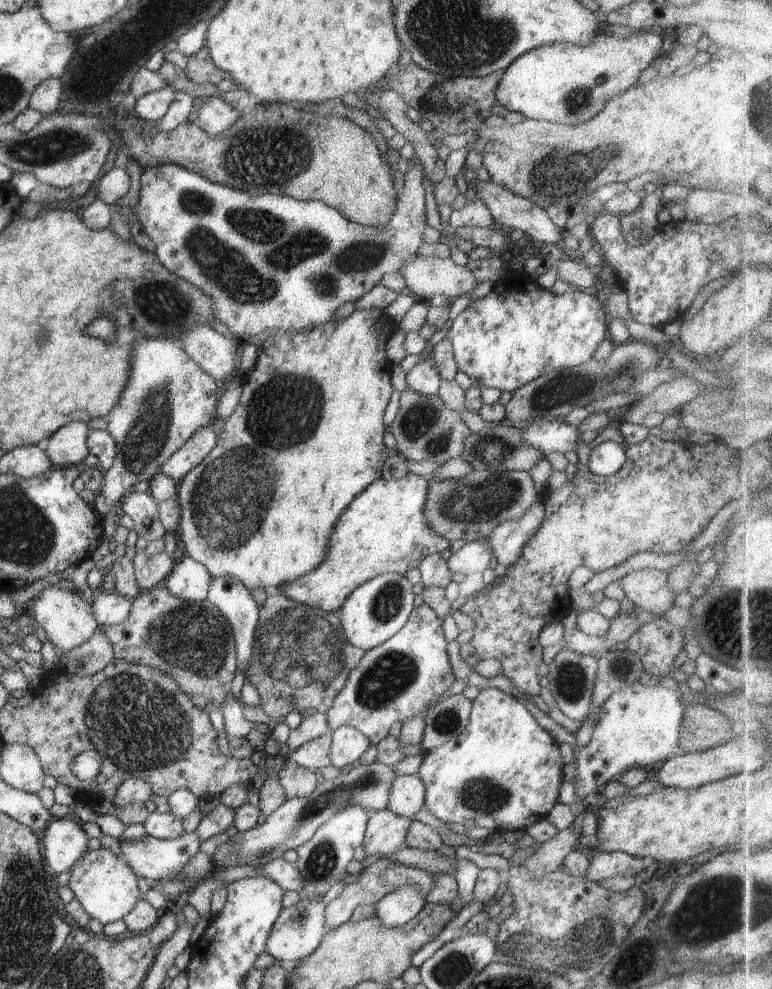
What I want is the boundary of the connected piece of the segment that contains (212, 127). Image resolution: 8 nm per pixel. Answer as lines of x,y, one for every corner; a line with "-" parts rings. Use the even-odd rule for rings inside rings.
208,98
200,105
197,105
194,99
193,103
198,112
196,124
208,134
214,135
224,132
226,128
230,128
230,124
234,124
242,116
237,107
229,104
225,98

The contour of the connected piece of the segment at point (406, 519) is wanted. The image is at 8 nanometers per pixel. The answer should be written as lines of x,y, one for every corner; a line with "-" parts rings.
408,473
400,480
384,480
381,477
370,484
354,498
354,501
340,516
336,527
330,534
326,558
312,572
304,574
292,582
286,582
284,586
280,586
279,590
282,590
284,596
288,596
294,602
318,608
318,610
338,613
344,600
349,598
358,586
383,573
404,575
408,570
418,567
418,564
425,560
426,556
450,549
450,540
436,534
425,520
425,501
428,497
428,490
429,480
413,473

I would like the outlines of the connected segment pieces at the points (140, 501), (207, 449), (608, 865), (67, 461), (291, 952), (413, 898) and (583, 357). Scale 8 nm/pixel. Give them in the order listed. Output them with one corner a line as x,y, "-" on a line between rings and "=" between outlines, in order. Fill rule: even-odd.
132,492
122,501
122,510
134,520
135,530
140,534
166,534
159,520
158,502
148,493
=
206,426
194,432
193,436
166,460
159,469
161,473
180,482
192,469
198,466
202,460
216,447
218,430
=
620,851
601,852
590,861
586,880
600,884
602,880
618,874
635,877
642,870
650,868
652,864
654,860
648,857
638,858
=
71,421
53,436
43,439
37,446
48,454
54,467
74,467
75,465
82,467
82,462
90,454
87,439
91,430
83,421
=
305,899
300,900
290,908
283,909
279,918
275,921
270,936
268,936
265,953
275,960
289,963
304,960
306,956
310,956
318,948
318,944
322,942
322,938
326,934
326,908
326,904
322,901
308,901
=
404,884
375,904
375,914
386,927
398,927
422,911
425,897
413,884
=
515,270
510,273
508,272
502,281
494,283
490,294
484,296
484,298
474,299
474,302
472,302
466,310
461,314
458,314
456,320
452,322
452,326
450,326
450,330
448,330
445,339
451,343
455,362
459,371
466,374
470,379
476,382
478,386
491,387
500,390
502,393
504,391
514,393
516,389
519,389
521,386
524,386
549,372
578,366
588,362
588,360
593,357
594,352
596,352
596,348
608,338
608,319
608,312
606,311
601,298
598,298
597,295
586,294
586,292
582,292
582,290
578,288
569,288
562,295
554,294
554,292
548,292
548,290
536,286
535,281
529,278
528,275
524,274
523,271

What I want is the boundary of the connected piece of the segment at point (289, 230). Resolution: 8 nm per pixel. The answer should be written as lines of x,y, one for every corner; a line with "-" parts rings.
158,164
158,166
147,166
142,168
140,178
140,192
139,200
136,204
135,211
138,217
141,230
154,242
154,254
160,260
160,264
182,278
187,280
190,284
194,284
196,288
204,291
204,294
210,298
212,302
212,312
220,322
225,324
233,334
236,340
240,341
243,337
256,336
260,332
267,330
280,330
280,331
296,331
296,330
310,330
315,325
323,325
325,322
330,321
334,312
343,304
348,302
356,302
362,298
364,294
368,294
372,288
381,284
382,278
385,274
392,274
394,271
402,270
402,266
406,264
406,260
410,256
418,254
420,244
422,244
422,234
426,230
426,208
424,207
424,172
423,166
420,164
410,164
408,171
404,174
405,184
400,190
398,195
400,197
397,202
397,208
392,215
392,218
381,227
369,227
355,222
346,220
338,210
324,204
323,202
301,201
290,196
274,196
274,194
262,194
262,196
252,196
248,192
240,192
234,188
228,188
228,185
216,184
210,182
202,176
198,176
195,172
190,172
188,169
180,166
179,164

